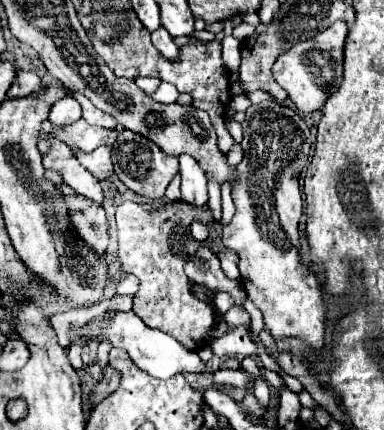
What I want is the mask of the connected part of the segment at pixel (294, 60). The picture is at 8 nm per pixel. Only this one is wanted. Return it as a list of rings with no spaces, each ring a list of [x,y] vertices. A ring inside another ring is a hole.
[[[338,20],[336,24],[332,24],[332,28],[322,30],[312,40],[294,44],[288,52],[280,54],[278,60],[274,62],[272,72],[274,72],[276,82],[288,92],[290,100],[296,104],[296,108],[302,114],[320,110],[324,106],[326,98],[340,86],[346,36],[348,36],[348,26],[342,20]]]

